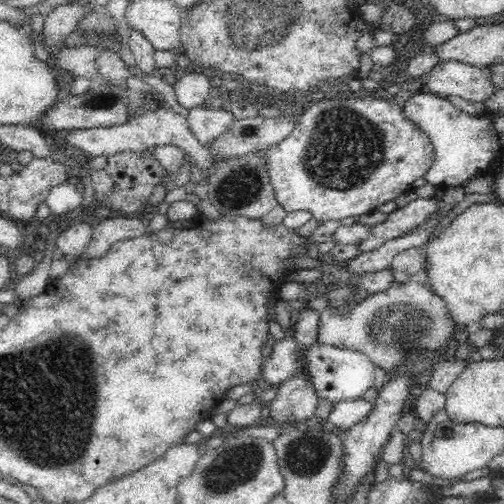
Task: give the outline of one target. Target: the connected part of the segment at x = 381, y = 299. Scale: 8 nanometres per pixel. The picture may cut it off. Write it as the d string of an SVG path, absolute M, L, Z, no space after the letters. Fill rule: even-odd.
M413 277L403 282L394 280L388 290L368 296L361 295L358 301L342 304L336 310L328 305L319 312L317 340L338 348L364 353L375 367L381 368L390 377L404 374L406 370L414 370L414 366L418 366L418 360L421 360L424 354L425 358L442 354L446 342L453 337L455 328L458 327L455 318L449 313L445 300L425 287L420 278Z

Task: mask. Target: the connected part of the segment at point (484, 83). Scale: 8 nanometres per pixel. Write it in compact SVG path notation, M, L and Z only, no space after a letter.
M440 61L430 71L426 82L428 89L445 98L460 96L470 102L484 102L496 92L485 68L456 61Z

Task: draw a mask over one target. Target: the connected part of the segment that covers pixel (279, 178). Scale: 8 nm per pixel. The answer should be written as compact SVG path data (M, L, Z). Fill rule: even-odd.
M358 96L348 100L322 100L310 106L296 121L294 130L282 139L282 142L256 152L263 160L276 204L280 205L286 214L308 211L310 219L325 223L368 214L408 192L411 184L430 170L434 148L418 126L412 121L406 121L401 106L402 97L394 100L367 100Z

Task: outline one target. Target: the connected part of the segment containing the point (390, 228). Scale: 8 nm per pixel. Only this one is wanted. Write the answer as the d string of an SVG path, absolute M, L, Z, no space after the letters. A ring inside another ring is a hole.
M417 198L407 206L396 209L383 222L370 227L368 238L364 238L356 245L358 254L366 254L376 250L392 238L412 232L416 226L424 224L424 218L430 216L438 206L439 203L431 198Z

